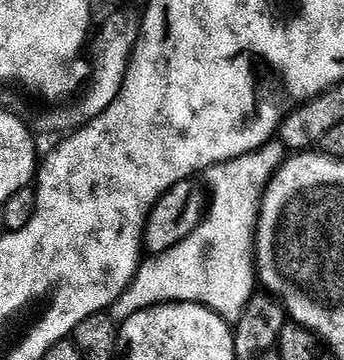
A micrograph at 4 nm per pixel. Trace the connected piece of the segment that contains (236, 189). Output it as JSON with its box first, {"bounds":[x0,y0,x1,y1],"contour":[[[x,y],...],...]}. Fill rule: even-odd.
{"bounds":[109,139,288,323],"contour":[[[274,139],[249,154],[218,163],[205,171],[203,179],[211,191],[209,213],[179,244],[140,264],[134,281],[109,308],[111,319],[122,323],[145,308],[186,302],[208,307],[230,323],[238,322],[255,293],[255,283],[257,285],[254,246],[263,192],[288,155],[284,143]]]}

